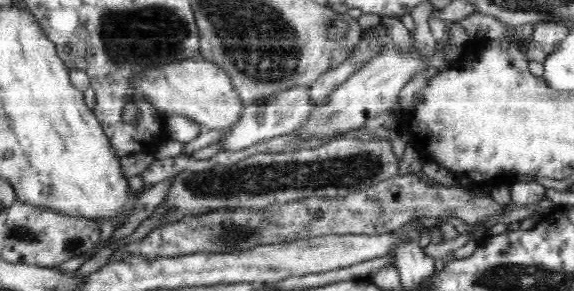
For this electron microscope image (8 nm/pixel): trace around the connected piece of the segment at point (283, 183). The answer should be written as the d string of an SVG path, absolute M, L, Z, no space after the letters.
M338 137L333 139L333 141L329 141L325 144L317 146L313 149L304 149L304 150L295 150L295 153L257 153L243 159L243 161L239 161L239 163L233 163L233 165L215 165L209 171L197 171L194 173L193 171L187 169L177 175L174 179L173 184L171 185L167 196L167 203L171 205L171 207L177 207L179 212L183 213L183 215L195 215L198 214L206 214L207 212L212 212L213 210L220 210L221 208L237 208L237 207L251 207L253 209L261 209L261 207L267 207L269 205L285 205L294 200L303 200L309 197L322 197L322 198L332 198L332 197L344 197L345 195L354 195L358 191L369 189L369 187L373 187L381 181L385 181L386 179L397 177L398 173L398 165L400 164L399 159L395 157L395 153L391 148L390 140L361 140L361 139L348 139L345 137Z

